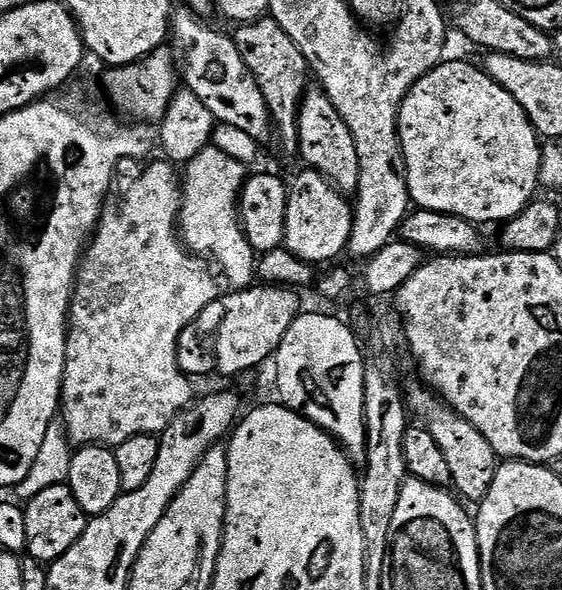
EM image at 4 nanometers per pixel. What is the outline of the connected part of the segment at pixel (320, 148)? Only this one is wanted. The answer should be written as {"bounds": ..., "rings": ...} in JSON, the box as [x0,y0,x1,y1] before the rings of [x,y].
{"bounds":[296,86,359,194],"rings":[[[320,86],[310,87],[301,100],[301,109],[297,119],[296,151],[306,160],[312,171],[325,177],[338,192],[342,194],[356,193],[359,182],[359,154],[355,150],[355,138],[351,138],[351,130],[347,130],[347,122],[335,110],[331,98]]]}

